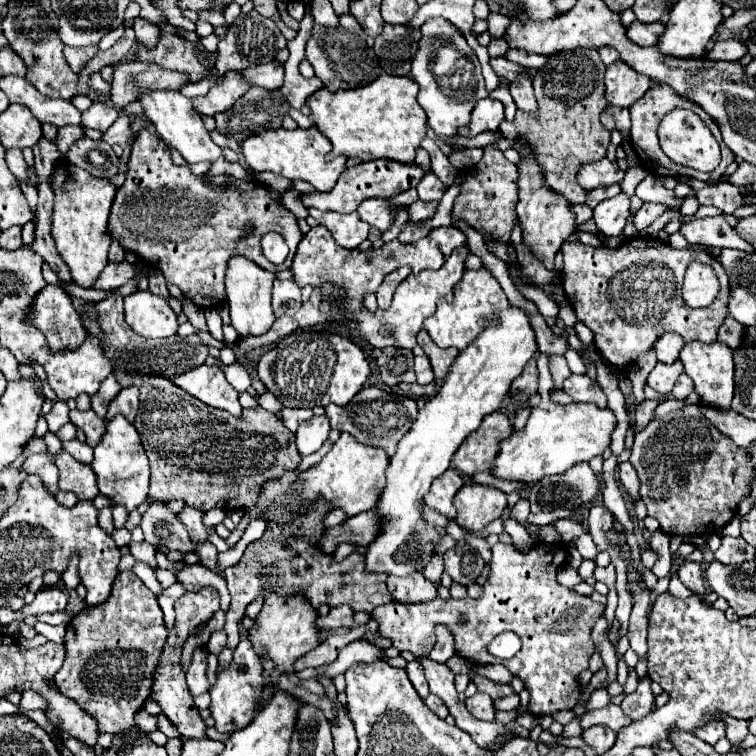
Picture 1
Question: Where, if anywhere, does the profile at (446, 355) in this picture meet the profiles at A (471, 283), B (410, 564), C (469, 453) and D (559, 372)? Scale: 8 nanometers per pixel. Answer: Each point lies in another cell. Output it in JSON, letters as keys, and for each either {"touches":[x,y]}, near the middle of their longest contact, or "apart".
{"A":{"touches":[437,344]},"B":{"touches":[450,368]},"C":"apart","D":"apart"}

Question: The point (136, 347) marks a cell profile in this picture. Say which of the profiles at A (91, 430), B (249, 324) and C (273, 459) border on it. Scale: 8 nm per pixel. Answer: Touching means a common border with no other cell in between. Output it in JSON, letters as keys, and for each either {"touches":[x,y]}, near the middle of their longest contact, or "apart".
{"A":"apart","B":"apart","C":{"touches":[142,373]}}

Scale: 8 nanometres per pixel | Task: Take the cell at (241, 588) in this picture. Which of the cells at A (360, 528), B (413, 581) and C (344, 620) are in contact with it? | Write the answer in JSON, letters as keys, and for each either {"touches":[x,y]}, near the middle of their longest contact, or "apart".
{"A":{"touches":[317,545]},"B":{"touches":[387,588]},"C":{"touches":[345,604]}}

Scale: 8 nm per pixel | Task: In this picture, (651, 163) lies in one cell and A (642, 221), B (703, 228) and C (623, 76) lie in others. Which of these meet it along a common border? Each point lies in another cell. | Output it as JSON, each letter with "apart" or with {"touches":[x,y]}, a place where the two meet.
{"A":"apart","B":"apart","C":{"touches":[642,96]}}

